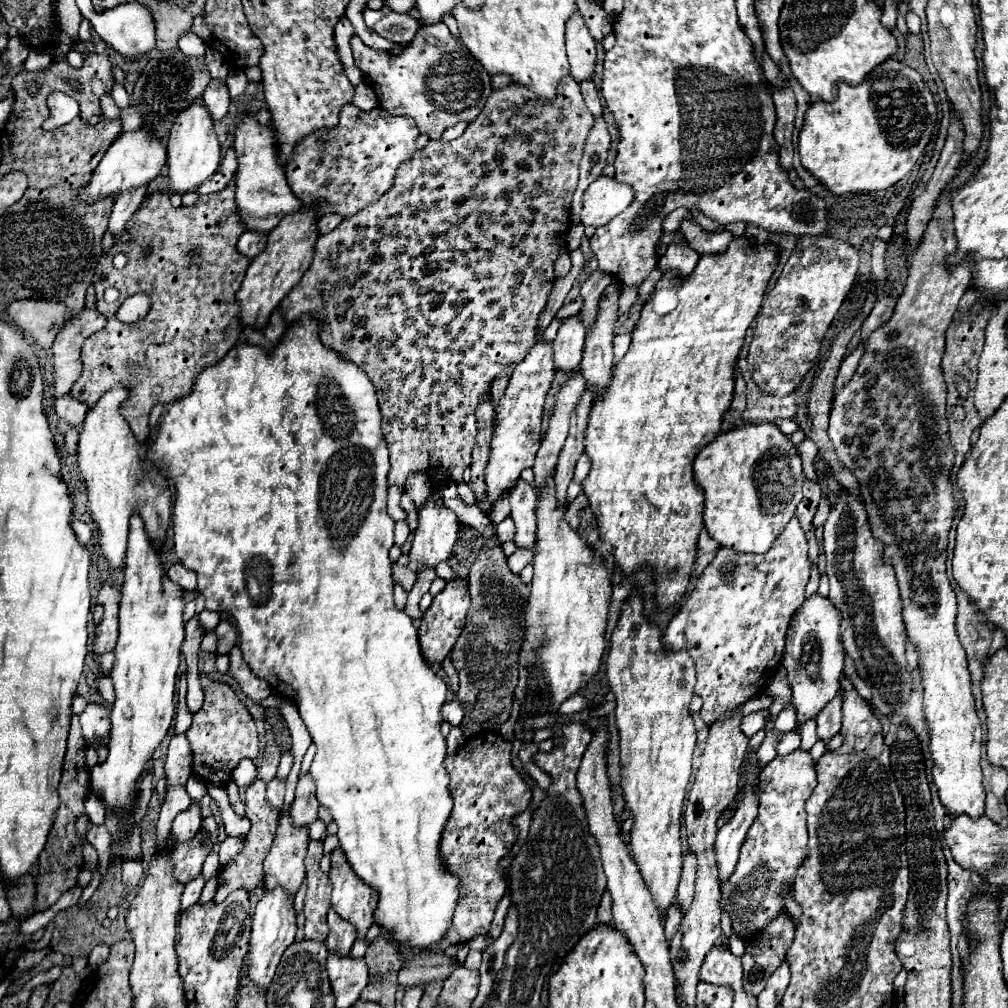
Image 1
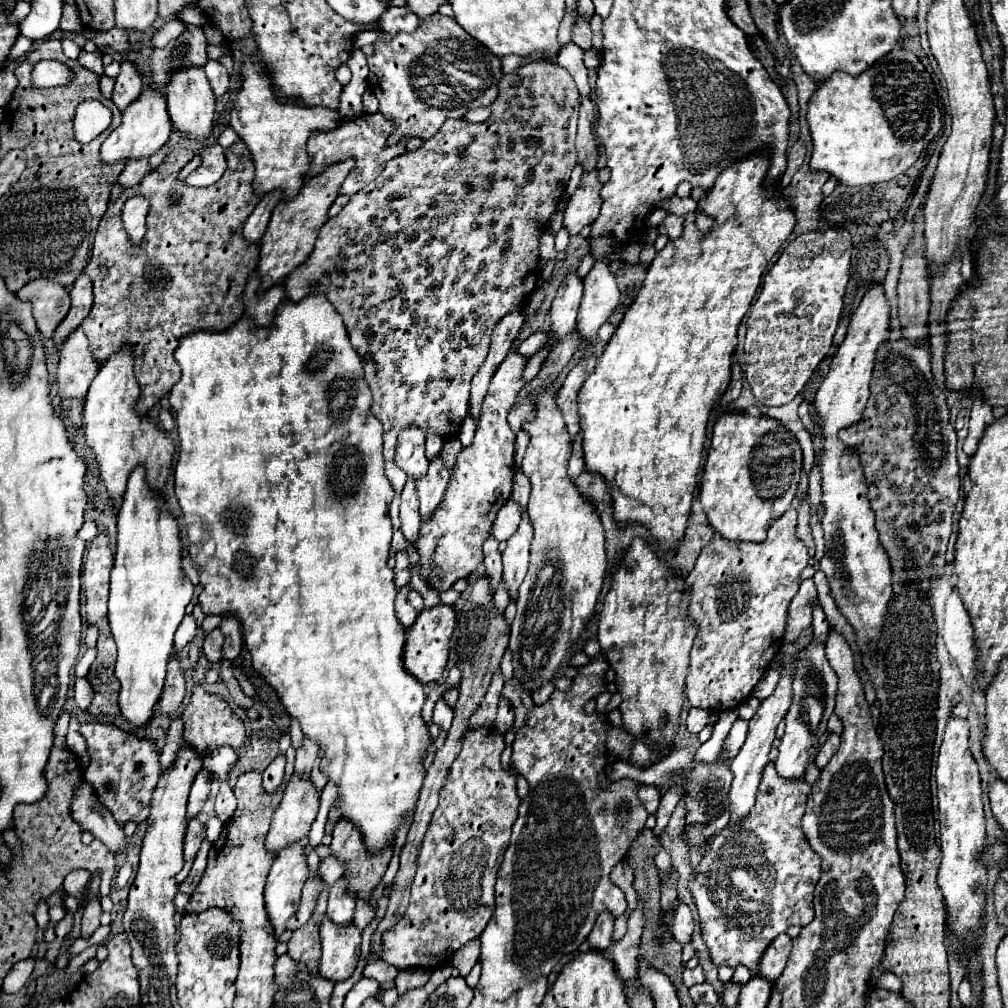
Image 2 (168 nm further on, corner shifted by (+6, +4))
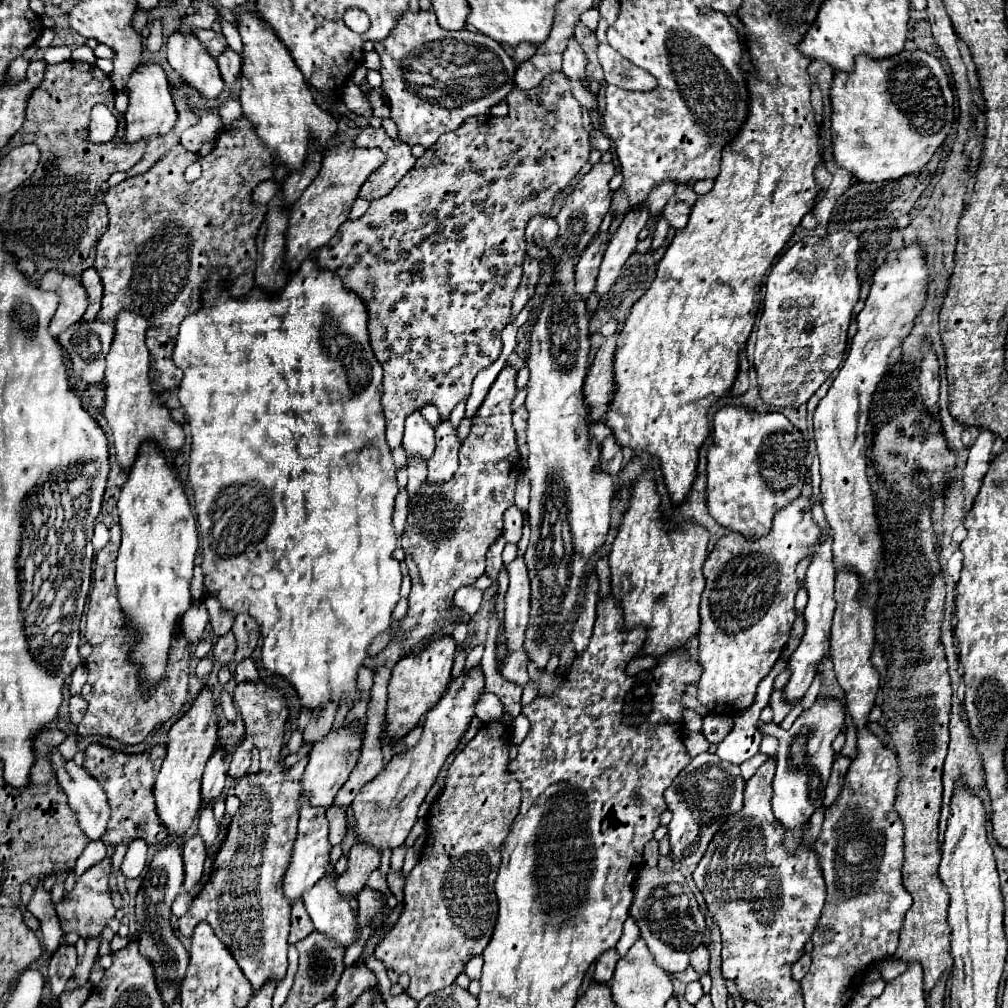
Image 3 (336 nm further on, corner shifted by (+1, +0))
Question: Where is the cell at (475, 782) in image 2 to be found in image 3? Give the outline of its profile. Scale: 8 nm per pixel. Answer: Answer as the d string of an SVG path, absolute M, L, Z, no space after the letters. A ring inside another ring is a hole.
M495 721L495 723L487 723L479 729L479 733L465 745L465 749L455 757L455 761L449 765L447 769L447 779L445 779L445 787L439 795L439 799L435 801L435 805L431 807L429 811L429 839L427 839L427 847L419 859L419 863L413 867L413 871L409 873L409 877L405 879L405 909L397 921L397 925L385 935L385 939L381 941L381 945L375 949L375 957L387 967L387 969L393 969L397 973L407 973L411 977L411 983L409 983L409 989L407 989L407 995L411 995L415 1001L421 1001L425 995L429 993L435 993L447 985L451 985L455 981L455 977L459 973L463 973L463 967L465 963L477 955L477 953L483 953L483 949L487 947L491 935L493 935L493 927L495 927L495 921L497 921L497 897L495 897L495 891L493 891L493 885L495 885L495 877L497 877L497 871L499 871L499 861L501 861L501 845L505 841L505 837L509 835L509 829L511 829L511 823L513 819L517 817L519 813L519 799L521 799L521 785L519 781L507 773L507 765L509 765L509 727L507 723L503 721Z

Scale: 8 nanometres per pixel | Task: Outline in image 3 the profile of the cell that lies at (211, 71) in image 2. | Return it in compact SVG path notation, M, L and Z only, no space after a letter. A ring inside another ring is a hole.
M229 47L217 57L217 65L219 65L219 71L221 71L221 77L225 81L227 87L231 87L237 79L237 75L241 73L241 57L231 51Z

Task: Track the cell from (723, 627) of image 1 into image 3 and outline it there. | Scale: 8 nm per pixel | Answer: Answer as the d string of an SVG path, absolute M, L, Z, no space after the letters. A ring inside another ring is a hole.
M799 497L779 513L775 513L771 533L751 541L739 533L723 535L715 549L709 553L703 575L707 579L701 597L701 629L699 629L699 665L703 667L701 679L697 683L697 701L715 713L735 715L747 709L757 691L757 683L771 671L779 659L789 631L795 621L795 593L797 593L797 563L807 555L807 551L819 539L819 527L811 517L811 501Z

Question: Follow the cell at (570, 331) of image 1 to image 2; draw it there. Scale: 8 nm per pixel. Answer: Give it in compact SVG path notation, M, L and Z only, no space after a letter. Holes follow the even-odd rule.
M574 271L564 277L550 309L550 327L556 339L562 339L574 331L580 299L582 299L582 279Z

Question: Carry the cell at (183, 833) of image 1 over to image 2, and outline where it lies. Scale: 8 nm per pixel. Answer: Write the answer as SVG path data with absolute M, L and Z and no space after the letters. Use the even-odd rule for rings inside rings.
M202 769L196 779L194 779L194 785L192 785L192 791L190 791L190 799L188 799L188 819L192 819L202 807L204 807L204 801L210 793L210 785L212 785L212 773L208 769Z

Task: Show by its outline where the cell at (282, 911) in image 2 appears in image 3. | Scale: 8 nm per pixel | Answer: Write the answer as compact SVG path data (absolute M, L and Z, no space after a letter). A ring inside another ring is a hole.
M303 803L301 819L299 819L299 833L297 833L297 839L295 839L295 845L291 851L289 867L283 877L283 893L287 895L289 903L295 903L297 899L301 899L303 893L307 889L311 889L323 877L325 865L329 861L329 851L331 851L331 843L327 841L327 831L329 831L329 823L325 817L325 809Z

